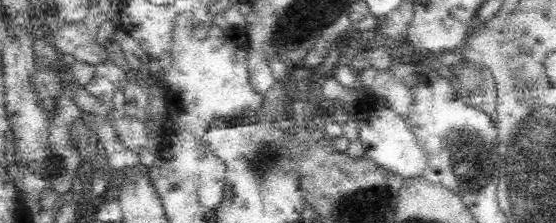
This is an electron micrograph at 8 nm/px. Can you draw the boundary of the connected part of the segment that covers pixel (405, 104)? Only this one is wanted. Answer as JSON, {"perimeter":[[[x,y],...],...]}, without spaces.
{"perimeter":[[[367,67],[356,73],[359,78],[361,90],[370,89],[375,96],[384,97],[387,106],[404,120],[411,117],[413,96],[411,88],[396,81],[395,77],[387,71],[379,71],[373,67]]]}

